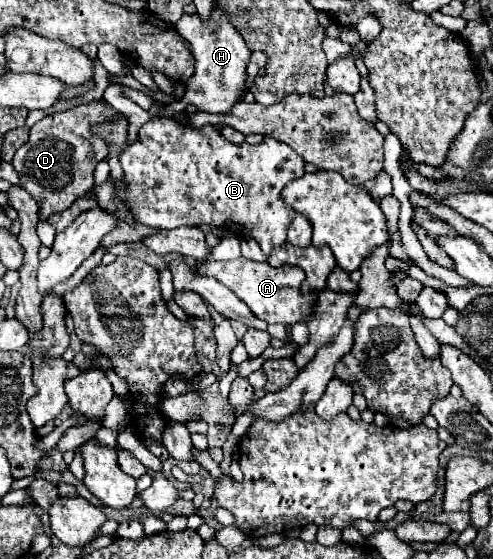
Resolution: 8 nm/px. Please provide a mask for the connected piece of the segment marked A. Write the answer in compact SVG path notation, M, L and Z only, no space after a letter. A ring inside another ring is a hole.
M248 258L236 260L206 260L196 266L200 276L212 276L230 288L242 302L250 306L250 310L264 320L266 324L286 324L292 326L296 322L304 322L310 316L310 308L316 300L316 294L302 294L300 284L304 280L304 272L298 266L280 266L274 268L268 262L254 262Z

